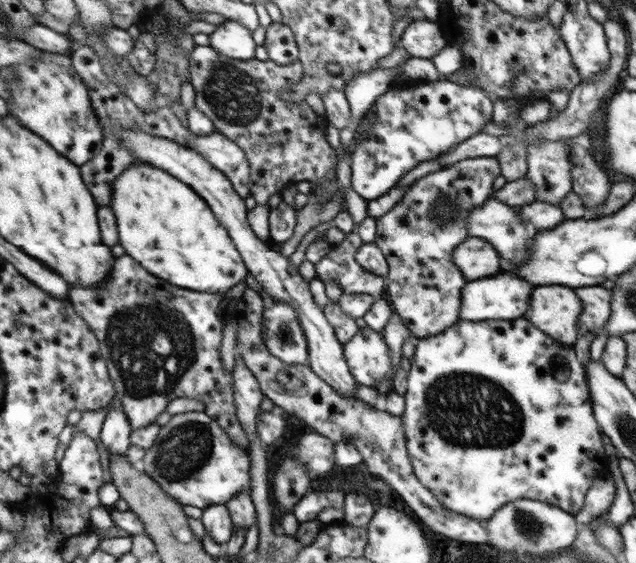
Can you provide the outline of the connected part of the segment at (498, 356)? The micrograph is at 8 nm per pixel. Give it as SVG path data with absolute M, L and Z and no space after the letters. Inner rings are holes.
M526 316L515 320L458 320L446 331L418 341L408 377L408 387L403 394L405 410L402 413L402 426L406 432L406 451L410 458L414 474L444 507L474 519L491 519L504 504L514 500L538 500L549 503L576 515L585 504L586 491L594 484L594 479L609 469L604 441L600 437L600 425L595 413L592 413L592 396L586 384L586 363L590 361L590 346L594 339L582 337L576 345L558 343L539 327L532 325Z

